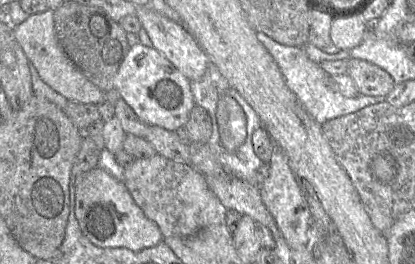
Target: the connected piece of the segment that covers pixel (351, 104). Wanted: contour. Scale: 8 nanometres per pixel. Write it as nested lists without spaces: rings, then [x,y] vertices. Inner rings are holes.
[[[256,32],[256,36],[276,61],[288,88],[295,94],[309,115],[321,125],[331,119],[355,113],[384,99],[363,94],[354,98],[346,98],[332,88],[331,76],[321,68],[320,63],[313,62],[307,56],[304,47],[280,44],[262,32]]]

